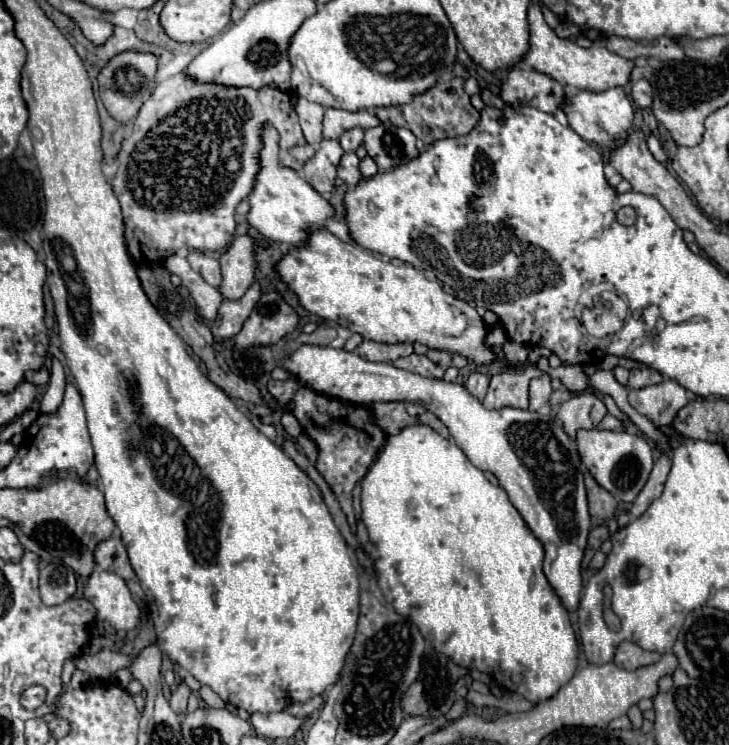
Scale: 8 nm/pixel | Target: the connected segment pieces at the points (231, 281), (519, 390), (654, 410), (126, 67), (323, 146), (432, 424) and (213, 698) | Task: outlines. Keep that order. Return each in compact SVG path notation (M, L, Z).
M237 236L227 252L219 258L223 280L219 284L219 292L227 300L239 300L245 290L253 284L257 260L253 252L253 240L249 236Z
M507 372L497 374L491 378L489 392L483 400L485 408L521 408L527 410L529 406L529 376L525 372Z
M673 380L629 390L629 404L639 414L647 416L655 426L669 426L675 412L679 412L679 408L683 408L687 402L687 390Z
M123 52L115 56L101 72L99 72L99 92L107 112L119 120L129 122L137 116L143 102L151 96L155 86L155 70L157 70L157 56L153 54L137 54L137 52Z
M321 140L319 150L313 158L309 158L303 166L303 178L323 196L329 196L335 188L337 164L343 156L343 148L339 148L337 140Z
M425 412L423 416L421 416L421 420L417 418L417 422L421 422L421 424L425 424L425 426L429 426L429 428L433 428L435 432L439 432L443 438L449 438L449 430L447 430L447 426L435 416L435 414L431 414L431 412Z
M201 686L199 696L201 696L201 700L203 700L205 704L209 704L209 706L213 706L213 708L225 708L225 702L223 702L211 688L207 688L207 686Z

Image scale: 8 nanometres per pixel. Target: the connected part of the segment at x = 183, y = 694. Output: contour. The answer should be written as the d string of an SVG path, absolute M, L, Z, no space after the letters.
M181 682L181 684L177 686L177 690L171 694L169 704L171 704L171 708L173 708L177 714L183 714L183 710L187 708L187 698L189 698L189 694L191 694L191 690L189 690L189 686L187 686L185 682Z

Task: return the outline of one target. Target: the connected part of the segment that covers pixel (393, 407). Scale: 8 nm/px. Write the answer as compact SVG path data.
M379 402L371 404L375 422L387 432L387 434L399 434L405 426L409 426L409 414L405 412L403 402Z

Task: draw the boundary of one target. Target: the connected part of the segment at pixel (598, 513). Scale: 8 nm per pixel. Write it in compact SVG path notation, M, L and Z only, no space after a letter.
M585 472L585 486L587 486L587 502L589 502L591 522L593 522L593 526L601 526L615 514L617 502L605 488L601 488L595 482L595 478L589 472Z

